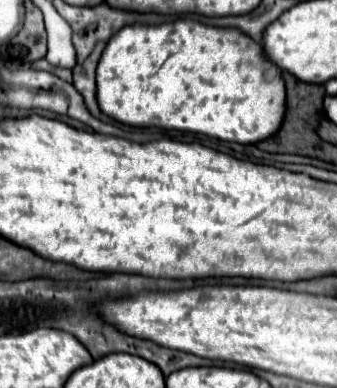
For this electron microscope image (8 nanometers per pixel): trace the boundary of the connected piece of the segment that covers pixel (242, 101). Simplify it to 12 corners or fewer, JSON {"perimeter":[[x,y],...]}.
{"perimeter":[[130,25],[96,69],[130,127],[258,143],[282,71],[234,27]]}

